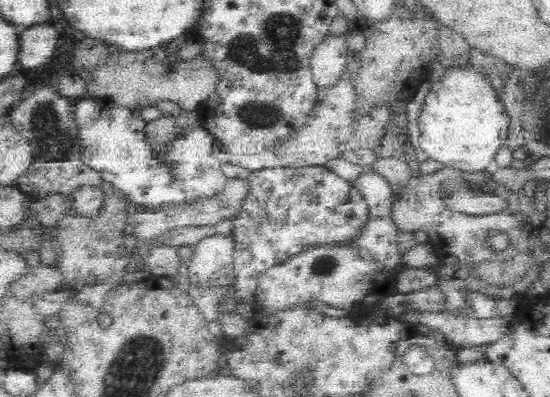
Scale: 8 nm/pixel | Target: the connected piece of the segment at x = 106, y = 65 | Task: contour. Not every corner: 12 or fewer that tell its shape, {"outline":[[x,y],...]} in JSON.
{"outline":[[85,38],[69,65],[87,92],[121,106],[171,101],[197,112],[217,91],[205,55],[160,66]]}

